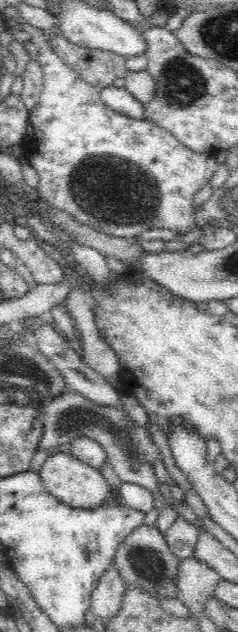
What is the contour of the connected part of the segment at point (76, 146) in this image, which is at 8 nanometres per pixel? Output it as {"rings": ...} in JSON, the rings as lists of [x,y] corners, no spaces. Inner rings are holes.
{"rings":[[[18,16],[18,24],[22,27],[24,32],[30,34],[32,43],[34,43],[34,46],[38,49],[38,58],[36,58],[36,61],[39,63],[43,74],[41,97],[40,100],[38,100],[38,104],[36,104],[36,108],[29,111],[28,131],[20,144],[22,155],[28,159],[28,164],[38,173],[39,187],[37,191],[33,192],[38,200],[46,200],[51,206],[60,210],[65,210],[68,214],[74,216],[80,223],[86,224],[98,232],[127,239],[138,236],[138,234],[142,234],[145,230],[153,228],[167,228],[180,231],[180,234],[185,234],[192,228],[197,227],[195,224],[196,210],[193,205],[194,195],[202,186],[206,186],[206,184],[210,182],[212,176],[216,174],[218,164],[222,160],[221,157],[212,157],[210,153],[194,152],[180,143],[178,139],[164,128],[153,125],[146,120],[137,120],[135,117],[124,116],[119,114],[119,112],[113,111],[110,107],[106,106],[106,103],[104,103],[102,97],[100,97],[100,93],[96,90],[96,87],[82,80],[78,74],[76,74],[76,71],[60,59],[60,56],[52,49],[51,42],[49,42],[46,32],[25,22],[21,19],[21,16]]]}

